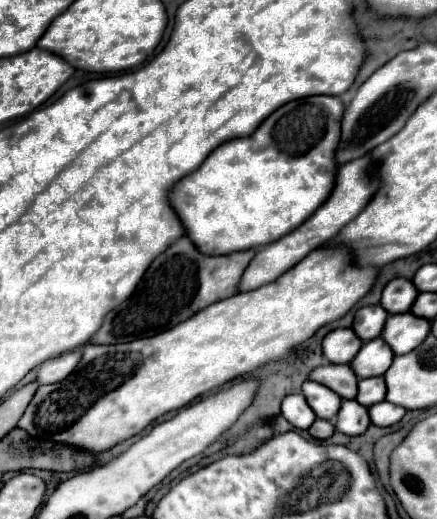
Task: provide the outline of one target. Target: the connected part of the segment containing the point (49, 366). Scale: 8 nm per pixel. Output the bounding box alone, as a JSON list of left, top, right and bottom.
[36,350,82,384]

